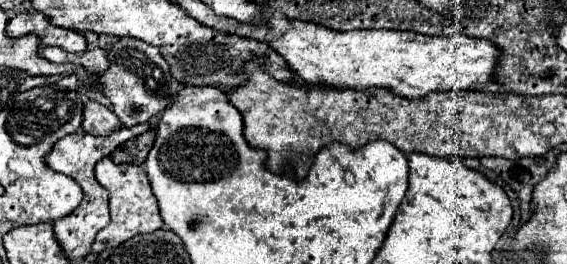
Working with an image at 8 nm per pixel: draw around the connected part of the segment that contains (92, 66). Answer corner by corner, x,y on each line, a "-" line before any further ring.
93,48
87,52
79,54
79,66
85,68
89,74
103,74
107,70
107,58
105,58
105,50
101,48

